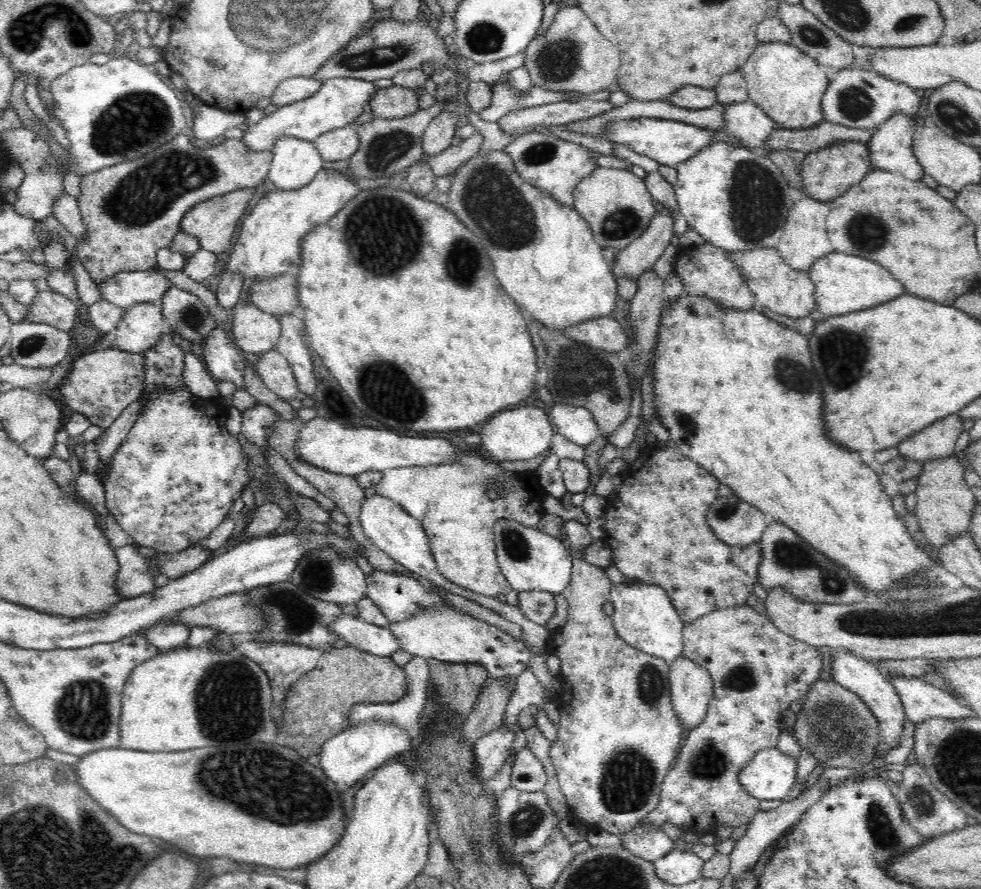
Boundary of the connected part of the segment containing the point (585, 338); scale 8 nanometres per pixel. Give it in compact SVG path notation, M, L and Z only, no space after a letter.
M611 316L590 319L565 329L558 330L564 336L586 343L588 346L606 352L624 355L629 337L620 322Z

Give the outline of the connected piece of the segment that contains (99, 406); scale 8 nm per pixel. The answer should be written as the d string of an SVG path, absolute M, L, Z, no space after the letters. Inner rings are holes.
M108 347L82 354L59 385L66 406L88 417L92 425L108 430L118 415L137 402L144 392L146 357L144 353L126 352Z

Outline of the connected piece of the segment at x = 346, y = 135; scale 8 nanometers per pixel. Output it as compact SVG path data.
M348 125L321 134L314 144L323 162L348 162L359 147L359 134L352 125Z

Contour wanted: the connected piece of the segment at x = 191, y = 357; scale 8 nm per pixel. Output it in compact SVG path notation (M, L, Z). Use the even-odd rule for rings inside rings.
M186 352L184 382L195 396L206 399L219 399L218 382L204 369L202 362L193 353Z

